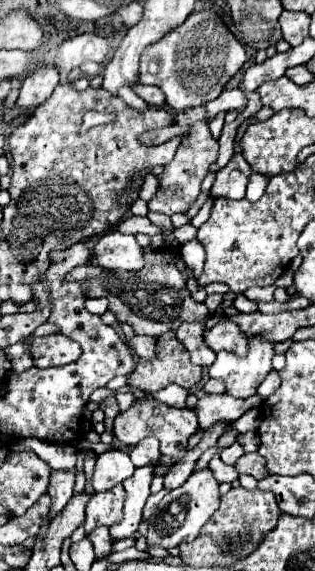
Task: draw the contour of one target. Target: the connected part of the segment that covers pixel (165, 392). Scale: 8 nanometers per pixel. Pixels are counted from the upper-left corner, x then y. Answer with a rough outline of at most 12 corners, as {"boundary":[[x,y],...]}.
{"boundary":[[169,385],[153,393],[157,401],[185,407],[189,391]]}

